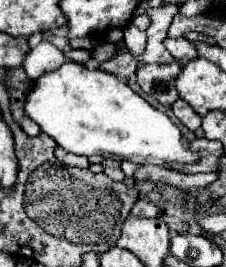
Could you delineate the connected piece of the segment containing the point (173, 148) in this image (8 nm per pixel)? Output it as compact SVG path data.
M65 61L57 71L45 73L35 81L25 103L25 113L41 127L43 133L47 133L67 153L85 157L103 155L105 159L133 161L137 165L157 165L157 167L169 167L165 163L191 165L199 163L201 159L199 153L191 151L187 141L183 141L179 127L165 113L157 111L143 97L139 97L125 81L101 69L89 69L73 61Z

